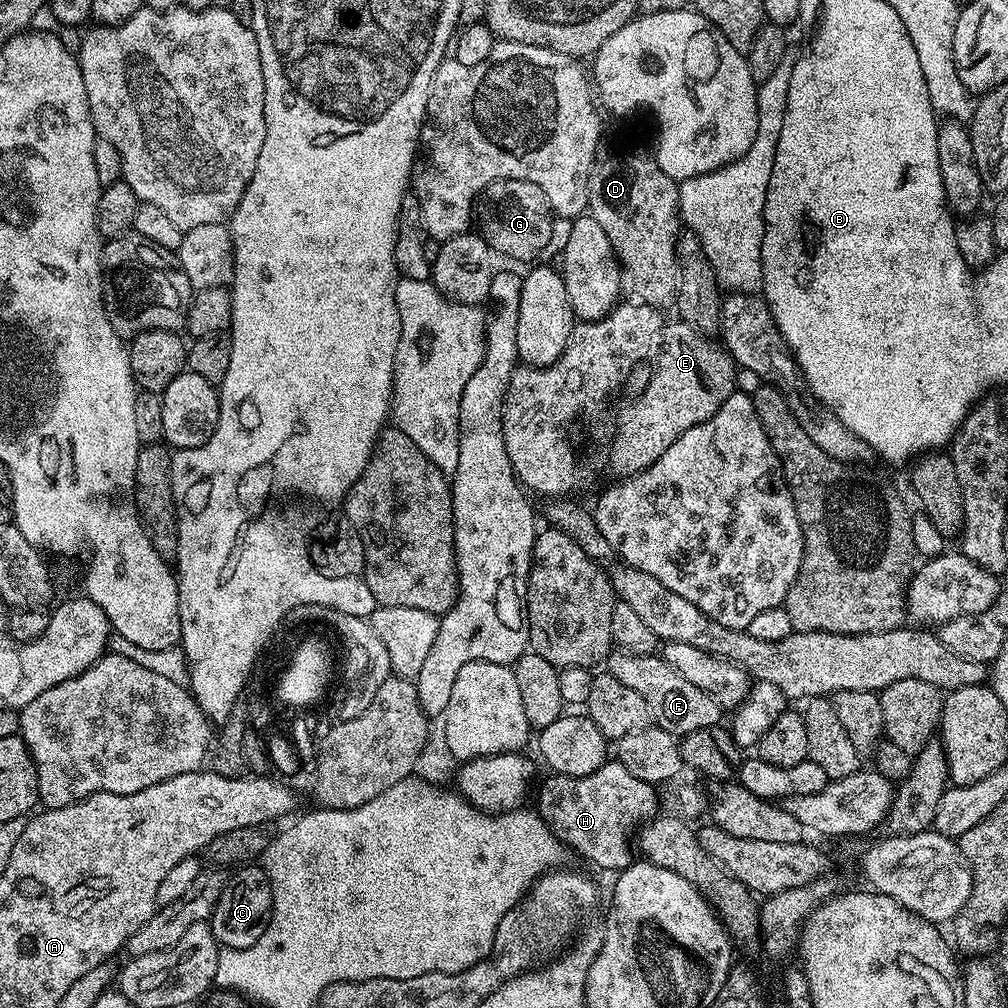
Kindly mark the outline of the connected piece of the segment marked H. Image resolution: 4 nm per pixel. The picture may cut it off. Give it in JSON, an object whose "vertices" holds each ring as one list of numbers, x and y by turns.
{"vertices":[[617,760,605,761,592,774,568,776,555,773,549,777,540,788,536,810,556,835,565,845,604,870,621,872,628,868,634,860,630,830,635,831,658,810,655,785,635,778]]}

